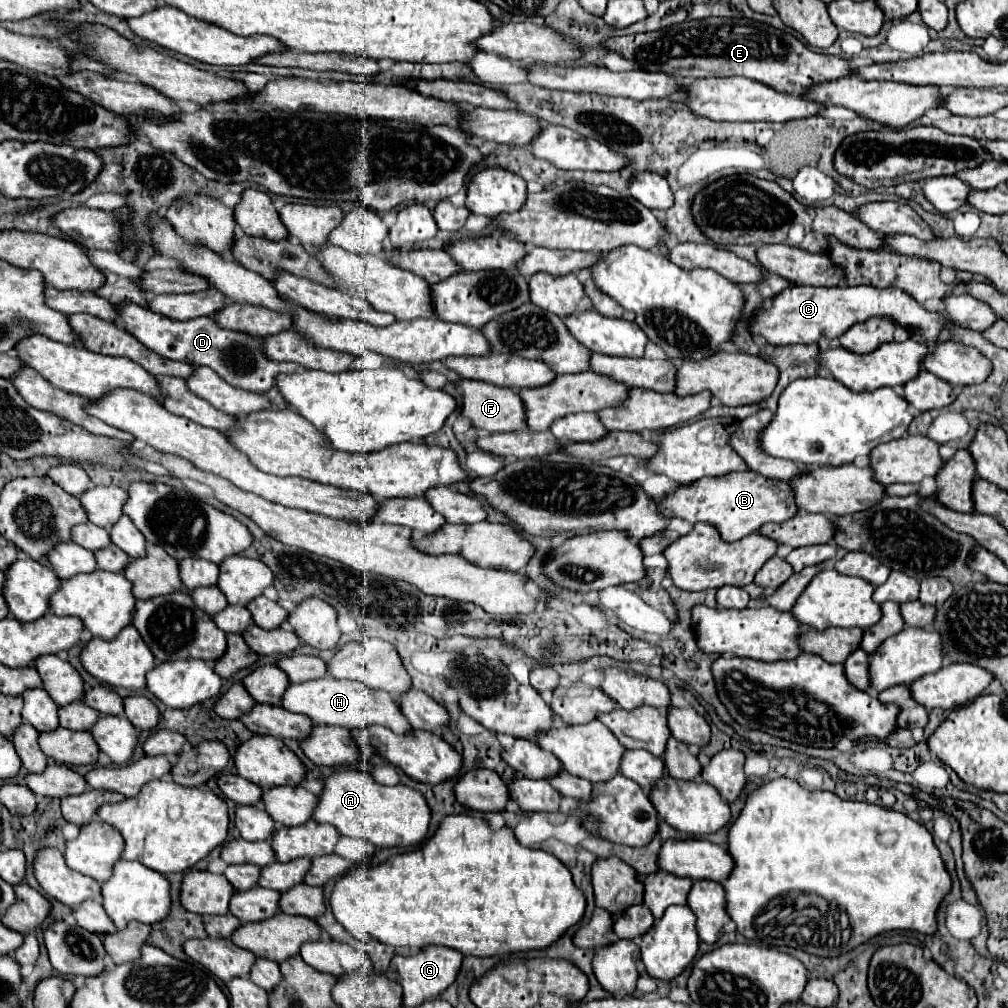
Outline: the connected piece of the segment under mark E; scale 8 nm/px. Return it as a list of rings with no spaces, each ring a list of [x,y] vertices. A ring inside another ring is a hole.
[[[704,18],[704,20],[690,20],[684,24],[676,24],[668,30],[658,32],[644,32],[644,34],[630,34],[622,38],[612,38],[606,42],[606,46],[624,58],[638,62],[640,68],[652,70],[652,72],[666,72],[680,80],[690,78],[710,78],[710,76],[746,76],[750,80],[764,82],[780,92],[796,92],[804,94],[814,84],[838,80],[844,76],[852,76],[852,68],[848,60],[840,56],[826,56],[812,52],[792,30],[778,30],[768,24],[748,20],[748,18]]]

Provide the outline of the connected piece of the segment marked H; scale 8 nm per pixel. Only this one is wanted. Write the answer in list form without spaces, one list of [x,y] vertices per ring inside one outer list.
[[[322,676],[310,682],[290,684],[282,698],[282,708],[298,714],[306,714],[316,724],[328,724],[328,726],[344,726],[348,730],[364,728],[372,724],[380,724],[390,728],[392,732],[404,734],[410,730],[408,722],[400,718],[400,710],[396,710],[396,700],[382,690],[370,690],[362,682],[356,680],[336,680],[332,676]]]

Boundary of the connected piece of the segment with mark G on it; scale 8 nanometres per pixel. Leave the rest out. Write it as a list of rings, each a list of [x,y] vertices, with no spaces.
[[[424,946],[412,956],[394,956],[388,968],[388,976],[396,978],[402,986],[402,1004],[404,1006],[420,1006],[420,1002],[436,998],[442,990],[446,990],[458,976],[462,954],[458,950],[446,946]]]

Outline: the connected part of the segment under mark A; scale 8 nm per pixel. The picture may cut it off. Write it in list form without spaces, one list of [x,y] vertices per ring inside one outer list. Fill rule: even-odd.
[[[346,768],[324,778],[324,790],[312,812],[316,822],[332,824],[342,836],[368,840],[372,846],[416,846],[428,834],[430,808],[424,796],[408,786],[382,786],[368,772]]]

